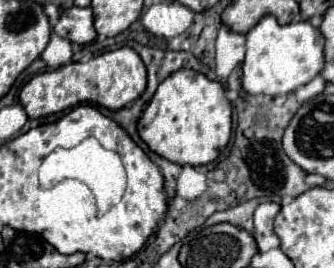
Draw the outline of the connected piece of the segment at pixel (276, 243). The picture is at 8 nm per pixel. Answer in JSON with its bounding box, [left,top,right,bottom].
[254,203,280,251]

